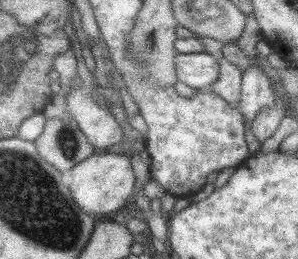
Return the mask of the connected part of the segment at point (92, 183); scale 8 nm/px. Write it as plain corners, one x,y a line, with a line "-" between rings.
96,151
87,159
72,167
67,174
67,181
73,199
87,213
115,213
130,206
135,191
135,174
131,160
125,153
108,153

